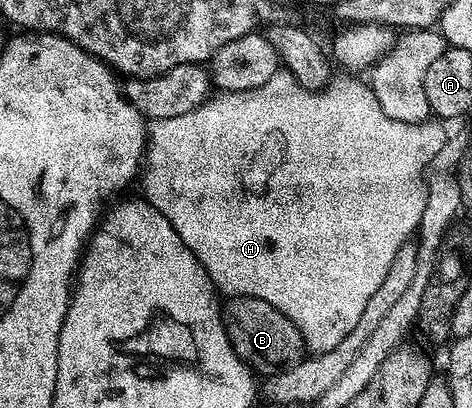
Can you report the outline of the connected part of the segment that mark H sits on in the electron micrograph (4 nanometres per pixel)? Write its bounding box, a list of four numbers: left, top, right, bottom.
[141,71,449,354]

